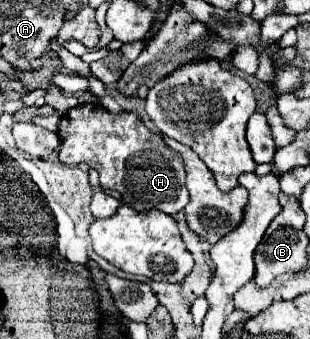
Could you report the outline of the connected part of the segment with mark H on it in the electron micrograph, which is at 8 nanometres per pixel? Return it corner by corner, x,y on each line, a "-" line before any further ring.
78,105
62,117
58,135
62,141
60,161
66,165
86,161
100,173
104,189
114,189
122,195
122,205
130,205
136,211
158,209
166,215
174,215
186,207
190,197
182,159
160,137
154,137
134,113
112,115
96,105

